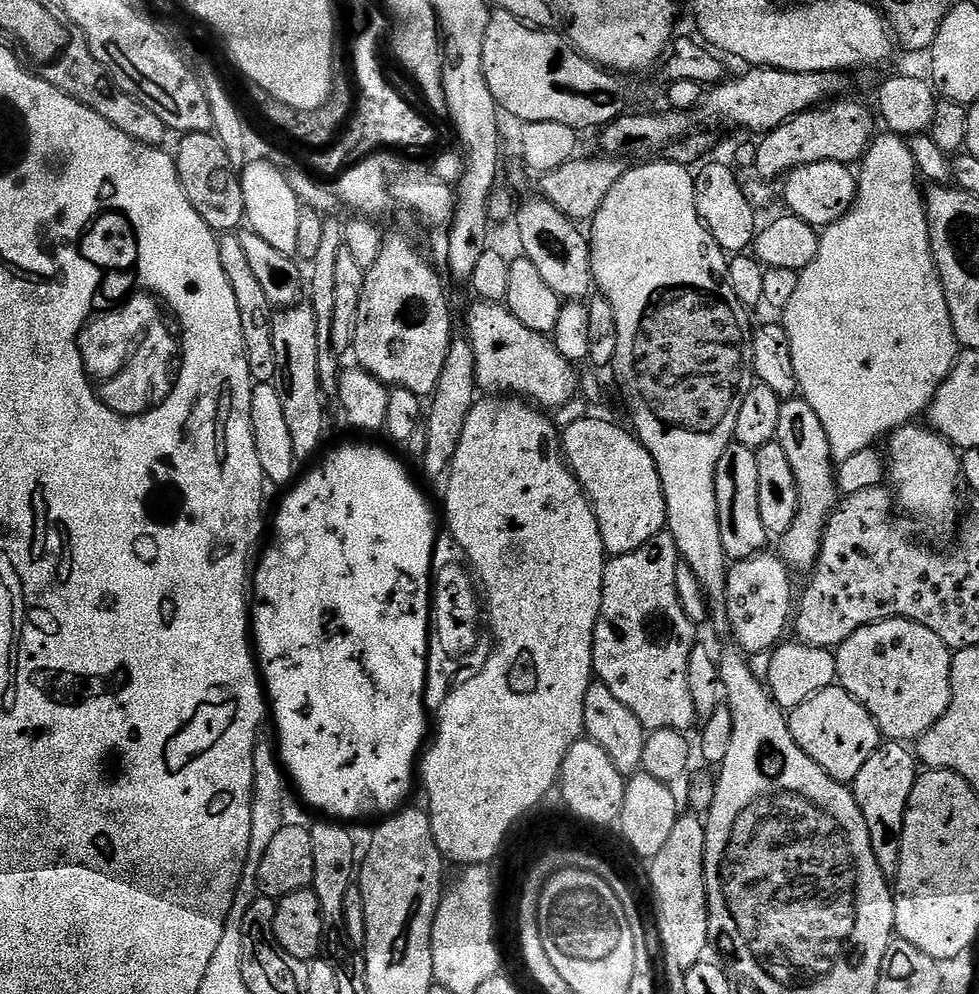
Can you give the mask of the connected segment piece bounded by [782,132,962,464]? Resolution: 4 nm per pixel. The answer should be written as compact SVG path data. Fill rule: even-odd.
M882 132L882 135L879 133L869 144L859 168L856 199L852 207L840 220L820 232L818 254L814 262L810 262L810 266L799 272L798 286L794 289L790 302L782 310L784 316L782 327L787 333L787 346L792 351L793 370L799 395L808 403L810 410L818 414L818 422L822 422L822 430L826 430L826 438L830 438L830 454L836 464L846 462L846 458L858 454L858 450L879 445L880 439L881 443L899 428L904 428L917 418L923 417L931 406L936 391L942 386L944 379L952 373L952 368L962 351L962 345L957 340L954 326L950 322L950 306L946 306L946 294L942 290L940 275L932 257L926 196L922 188L920 192L921 181L918 179L913 152L910 151L907 141L896 133Z

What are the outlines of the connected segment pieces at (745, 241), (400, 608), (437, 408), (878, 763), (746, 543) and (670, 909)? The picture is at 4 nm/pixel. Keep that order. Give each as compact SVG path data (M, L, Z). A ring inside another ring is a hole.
M708 164L700 173L697 171L694 198L701 222L721 250L729 254L744 254L753 247L758 231L758 212L746 198L741 177L736 177L737 173L729 168L724 164Z
M340 444L340 445L338 445L338 446L337 446L337 448L336 448L336 449L334 449L334 450L333 450L333 452L328 452L328 453L327 453L327 452L328 452L328 451L325 451L325 452L324 452L324 453L323 453L323 456L322 456L322 459L321 459L321 460L320 460L320 461L319 461L319 463L317 463L317 464L316 464L316 465L315 465L315 466L312 466L312 467L316 467L316 466L317 466L317 468L312 468L312 469L310 469L310 470L309 470L309 472L308 472L308 473L306 473L306 474L305 474L305 476L304 476L304 477L302 477L302 476L303 476L303 475L301 475L301 476L300 476L300 477L299 477L299 479L297 479L297 480L296 480L296 481L295 481L295 483L293 483L293 484L292 484L292 485L291 485L291 487L289 487L289 488L288 488L288 489L287 489L287 491L285 491L285 492L284 492L284 493L283 493L283 496L282 496L282 499L281 499L281 500L280 500L280 501L279 501L279 504L278 504L278 507L279 507L279 506L280 506L280 509L278 509L278 510L277 510L277 508L276 508L276 509L275 509L275 512L274 512L274 539L275 539L275 538L276 538L276 541L274 541L274 542L273 542L273 544L272 544L272 549L270 549L270 550L269 550L269 552L268 552L268 553L266 553L266 554L265 554L265 556L264 556L264 557L262 557L262 558L261 558L261 560L260 560L260 557L259 557L259 560L258 560L258 563L257 563L257 564L256 564L256 565L255 565L255 568L256 568L256 569L257 569L257 570L258 570L258 571L260 571L260 575L259 575L259 581L258 581L258 583L257 583L257 584L258 584L258 585L259 585L259 602L260 602L260 603L261 603L261 604L262 604L262 605L260 605L260 609L257 609L257 610L255 610L255 611L254 611L254 612L252 612L252 617L251 617L251 620L250 620L250 632L251 632L251 635L252 635L252 636L253 636L253 637L254 637L254 640L255 640L255 642L257 642L257 643L258 643L258 645L259 645L259 646L260 646L260 651L261 651L261 655L262 655L262 657L263 657L263 658L264 658L264 659L265 659L265 667L266 667L266 669L267 669L267 675L266 675L266 676L265 676L265 678L264 678L264 680L263 680L263 685L264 685L264 687L265 687L265 689L266 689L266 700L267 700L267 703L268 703L268 704L269 704L269 705L270 705L270 716L271 716L271 719L272 719L272 716L273 716L273 718L274 718L274 719L276 719L276 732L277 732L277 733L276 733L276 732L275 732L275 735L276 735L276 736L277 736L277 737L278 737L278 759L279 759L279 761L280 761L280 763L281 763L281 765L282 765L282 767L283 767L283 769L284 769L284 771L285 771L285 773L287 773L287 775L288 775L288 776L289 776L289 777L290 777L290 780L291 780L291 783L292 783L292 784L293 784L293 785L294 785L294 788L295 788L295 784L294 784L294 783L296 783L296 788L297 788L297 790L298 790L298 791L300 791L300 796L301 796L301 798L302 798L302 799L304 799L304 800L305 800L305 802L306 802L306 803L308 803L308 804L309 804L309 806L310 806L310 807L312 807L312 808L317 808L317 810L318 810L318 811L320 811L320 814L323 814L323 815L324 815L324 816L325 816L325 817L328 817L328 818L335 818L335 819L336 819L336 820L337 820L337 821L340 821L340 822L353 822L353 821L352 821L352 820L356 820L356 819L358 819L358 818L359 818L359 816L364 816L364 815L366 815L366 814L367 814L367 812L368 812L368 804L369 804L369 806L370 806L370 807L372 807L372 808L377 808L377 810L378 810L378 811L380 811L380 812L384 812L384 813L383 813L383 814L392 814L392 813L395 813L395 812L396 812L396 811L397 811L397 809L399 809L399 808L400 808L400 807L401 807L401 805L403 805L403 804L404 804L404 803L405 803L405 801L407 801L407 800L404 800L404 799L406 799L406 798L407 798L407 796L408 796L408 791L410 791L410 790L411 790L411 788L412 788L412 772L413 772L413 776L414 776L414 773L415 773L415 772L416 772L416 771L417 771L417 768L418 768L418 757L419 757L419 756L420 756L420 755L421 755L421 752L422 752L422 749L423 749L423 748L424 748L424 747L425 747L425 744L426 744L426 736L425 736L425 740L424 740L424 731L426 731L426 730L427 730L427 728L428 728L428 731L429 731L429 728L430 728L430 720L427 720L427 718L426 718L426 717L424 717L424 707L426 707L426 701L425 701L425 699L424 699L424 687L425 687L425 686L426 686L426 644L427 644L427 638L428 638L428 626L427 626L427 618L426 618L426 606L427 606L427 590L428 590L428 588L430 588L430 586L431 586L431 582L432 582L432 551L433 551L433 550L434 550L434 542L435 542L435 541L436 541L436 537L437 537L437 535L438 535L438 529L436 529L436 520L435 520L435 518L434 518L434 517L432 517L432 508L431 508L431 506L430 506L430 505L428 505L428 500L427 500L427 498L426 498L426 497L424 497L424 496L423 496L423 494L422 494L422 493L420 493L420 488L419 488L419 486L418 486L418 485L416 485L416 484L415 484L415 482L414 482L414 481L412 481L412 476L411 476L411 474L410 474L410 473L408 473L408 472L407 472L407 470L406 470L406 469L404 469L404 468L403 468L403 466L402 466L402 465L400 465L400 460L399 460L399 458L398 458L398 457L396 457L396 456L391 456L391 454L390 454L390 453L388 453L388 452L387 452L387 450L386 450L386 449L384 449L384 448L375 448L375 446L374 446L374 445L372 445L372 444Z
M466 338L453 339L448 361L430 400L432 408L430 404L426 412L426 450L422 461L426 475L443 477L451 469L452 459L458 450L458 442L462 438L462 426L466 426L466 418L472 405L478 400L476 392L478 393L476 359L472 343Z
M884 742L878 750L874 750L874 754L870 754L866 766L862 766L858 778L850 785L862 810L862 818L866 818L866 826L870 826L870 846L874 846L874 858L878 858L878 866L889 878L895 877L900 868L902 826L906 806L910 802L910 790L914 790L917 775L918 760L913 749L904 742Z
M733 442L725 450L716 467L716 497L725 557L735 562L765 551L770 534L762 526L762 513L758 510L758 462L753 449Z
M677 815L674 822L674 830L670 830L670 838L666 838L666 846L662 846L662 850L657 856L651 857L652 864L652 892L656 895L656 908L660 911L660 944L664 947L664 964L672 972L683 974L688 972L696 963L703 961L706 954L708 944L710 948L710 937L708 935L708 895L706 894L706 886L704 885L704 847L706 846L706 834L704 833L705 821L699 815L692 816Z

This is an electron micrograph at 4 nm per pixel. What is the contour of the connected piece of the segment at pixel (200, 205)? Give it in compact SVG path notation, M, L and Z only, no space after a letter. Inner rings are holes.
M189 132L181 135L179 140L180 145L174 151L176 173L194 210L198 210L200 217L217 234L228 234L239 229L246 220L240 172L237 165L230 162L230 154L226 154L220 139L212 132Z

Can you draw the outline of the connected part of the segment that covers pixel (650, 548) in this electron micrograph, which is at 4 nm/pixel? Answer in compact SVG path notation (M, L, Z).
M668 531L659 532L654 538L650 538L650 542L646 542L646 546L642 546L638 550L634 550L630 554L622 554L621 556L613 556L605 563L604 566L604 589L602 590L602 606L600 607L600 617L594 629L594 646L592 647L592 670L595 679L599 683L604 684L613 691L614 696L628 710L630 714L634 714L634 718L638 718L638 722L642 722L642 726L646 730L657 732L663 728L672 728L676 732L687 733L691 724L697 723L696 710L694 708L694 698L690 698L690 682L688 681L688 663L690 662L690 654L698 643L696 637L697 625L687 617L686 610L679 600L678 590L675 586L676 568L681 565L680 552L676 549L676 539L674 539Z

